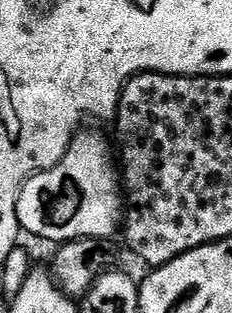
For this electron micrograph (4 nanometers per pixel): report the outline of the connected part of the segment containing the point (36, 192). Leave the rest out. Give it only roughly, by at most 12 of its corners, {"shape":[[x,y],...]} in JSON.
{"shape":[[83,128],[22,184],[23,234],[113,238],[124,189],[109,139]]}

